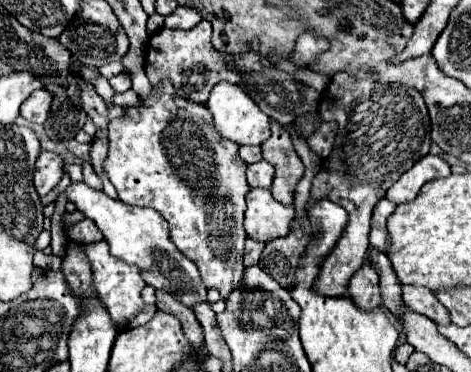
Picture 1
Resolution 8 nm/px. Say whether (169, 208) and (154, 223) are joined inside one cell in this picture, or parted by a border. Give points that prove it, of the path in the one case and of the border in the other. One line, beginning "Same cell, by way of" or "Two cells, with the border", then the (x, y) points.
Two cells, with the border (120, 199), (122, 202), (132, 206), (148, 207), (157, 210), (167, 222), (172, 242), (174, 242), (184, 256), (187, 256), (193, 262)

